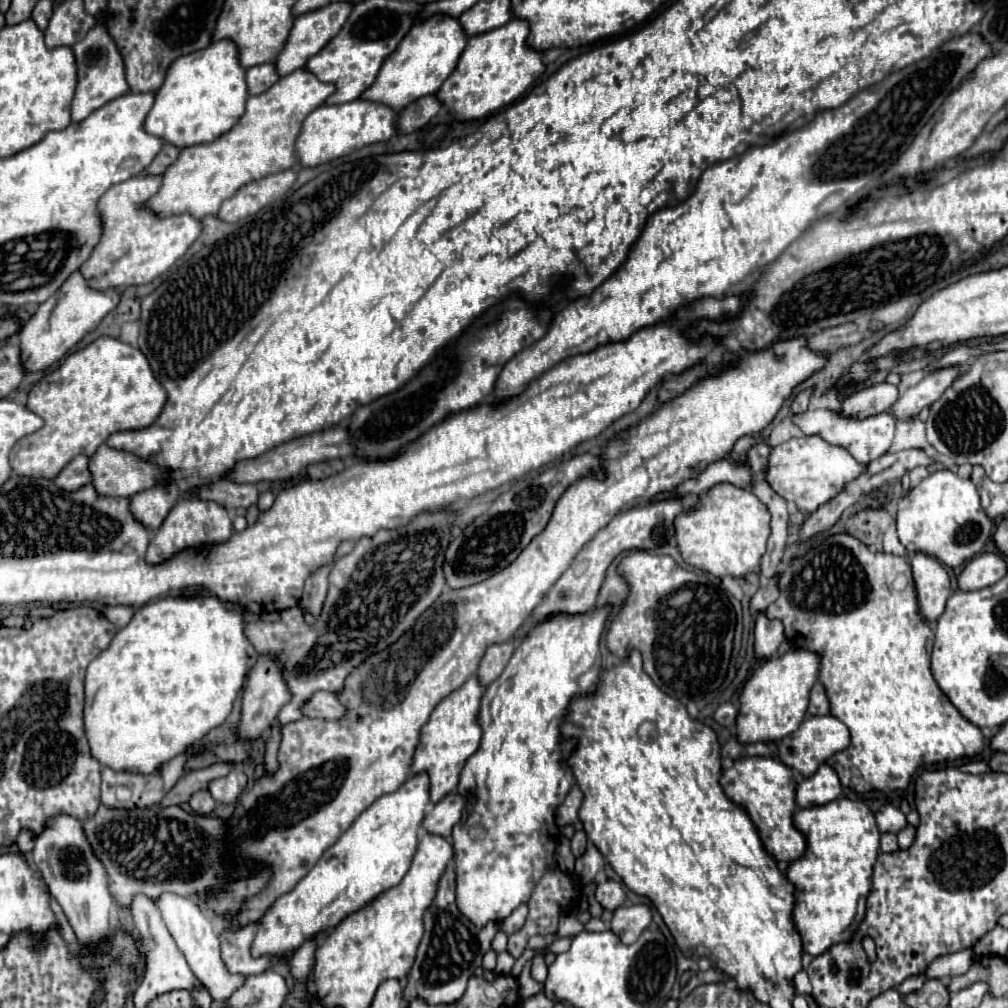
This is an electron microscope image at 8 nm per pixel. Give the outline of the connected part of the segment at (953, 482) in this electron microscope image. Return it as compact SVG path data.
M946 469L928 475L922 483L918 483L908 495L904 495L898 501L896 531L898 531L898 537L900 537L902 545L910 553L924 551L928 555L934 555L948 567L958 567L964 561L968 561L974 555L978 555L982 551L982 547L986 545L988 537L990 537L992 525L994 525L994 521L984 513L984 509L980 505L980 495L978 495L974 483L970 479L960 479L956 473L946 471Z

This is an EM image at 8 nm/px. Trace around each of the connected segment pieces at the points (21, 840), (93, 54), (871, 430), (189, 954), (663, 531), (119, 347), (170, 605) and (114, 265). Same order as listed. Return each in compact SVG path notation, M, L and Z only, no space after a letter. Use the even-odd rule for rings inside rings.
M22 829L20 835L18 835L18 839L16 839L16 843L18 843L18 847L20 847L22 853L28 853L28 851L32 851L32 847L34 847L34 839L36 839L34 831Z
M98 23L82 41L78 41L72 47L72 51L74 51L74 57L76 57L78 83L76 83L74 99L72 99L72 105L70 105L70 113L72 113L72 121L78 123L78 121L86 119L92 111L100 109L102 105L106 105L112 99L128 93L128 83L126 83L126 75L124 75L122 55L118 53L118 47L112 41L112 37L108 35L104 25Z
M814 409L814 411L806 411L802 415L794 415L794 423L802 429L804 435L818 435L824 441L830 441L830 445L838 445L850 451L850 455L858 461L858 463L870 463L874 459L878 459L880 455L884 455L892 441L894 441L894 433L896 433L896 423L888 413L880 413L880 415L872 415L872 417L864 417L864 419L852 419L852 417L844 417L838 411L832 409Z
M162 893L160 899L156 901L156 905L158 905L158 909L166 921L166 927L170 931L170 935L174 937L178 949L186 955L188 965L192 967L196 977L204 983L204 987L212 995L214 1003L222 1005L226 999L230 999L230 995L234 991L238 991L244 985L246 977L244 975L232 975L224 967L224 961L220 957L220 941L218 941L218 935L214 931L212 919L198 907L196 899L182 897L176 893Z
M658 501L658 505L640 505L634 509L628 509L626 513L618 513L590 543L582 547L582 551L576 555L572 565L564 571L564 575L556 581L556 585L548 591L546 599L534 609L532 619L522 627L524 631L530 629L530 625L550 617L552 613L586 613L596 605L596 597L600 593L600 587L606 577L608 565L622 553L622 551L654 551L664 543L670 543L674 539L674 519L676 515L688 511L690 505L686 501Z
M98 337L84 349L70 353L64 363L46 373L28 393L26 407L38 417L44 419L44 427L32 435L22 437L12 453L10 453L10 467L24 477L46 477L54 479L62 467L74 459L76 455L94 455L96 449L106 443L106 439L122 429L142 429L152 425L166 403L166 391L154 379L152 369L138 347L126 345L114 337Z
M206 595L206 597L160 597L150 601L148 605L140 607L132 621L120 629L116 633L116 637L112 639L110 647L106 651L102 651L90 665L86 671L86 707L84 707L84 729L86 729L86 737L92 749L92 755L106 767L112 767L114 771L138 771L138 773L152 773L154 769L158 769L162 763L170 761L172 757L180 755L188 745L198 743L210 729L216 729L218 725L222 725L222 721L226 721L228 713L232 711L232 705L244 685L244 679L248 677L250 669L254 667L254 661L258 659L258 653L254 651L254 647L250 645L246 633L244 633L244 625L246 625L246 613L238 611L238 609L228 609L226 601L218 599L216 595Z
M130 177L124 183L112 185L98 201L102 213L102 237L94 247L94 253L80 265L80 273L86 277L90 289L108 291L130 285L144 285L166 273L200 235L202 223L192 215L178 215L160 219L140 205L150 199L162 185L162 177Z

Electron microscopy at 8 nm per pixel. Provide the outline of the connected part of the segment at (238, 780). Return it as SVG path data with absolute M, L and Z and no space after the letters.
M234 769L230 775L214 779L208 789L212 793L212 797L220 803L236 803L242 789L246 787L246 775L238 769Z

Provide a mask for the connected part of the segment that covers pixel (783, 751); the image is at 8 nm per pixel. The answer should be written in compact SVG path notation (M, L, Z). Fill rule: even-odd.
M814 715L806 717L794 733L778 741L778 757L788 767L796 769L802 777L810 777L828 757L846 749L848 745L850 745L850 731L842 721L838 721L834 715Z

